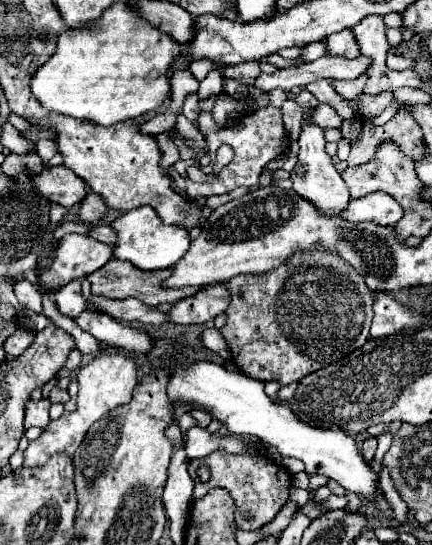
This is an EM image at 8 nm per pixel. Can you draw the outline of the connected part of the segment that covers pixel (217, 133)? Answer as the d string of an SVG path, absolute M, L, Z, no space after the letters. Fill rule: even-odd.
M266 106L266 108L256 108L254 112L246 112L242 114L234 124L230 126L218 126L212 118L212 112L206 112L202 110L198 120L196 120L196 126L198 130L204 134L204 140L206 142L218 142L218 144L230 144L234 148L234 158L232 162L218 174L218 180L214 184L196 184L192 180L186 178L186 162L184 160L178 160L176 162L176 170L184 176L186 180L186 194L190 198L208 198L212 194L224 194L224 192L230 192L238 186L256 186L258 184L258 178L264 170L264 166L270 162L270 160L276 160L278 156L284 156L288 146L290 146L290 140L288 140L288 134L286 134L286 128L284 128L284 122L282 122L282 110L280 108L274 108L274 106Z

